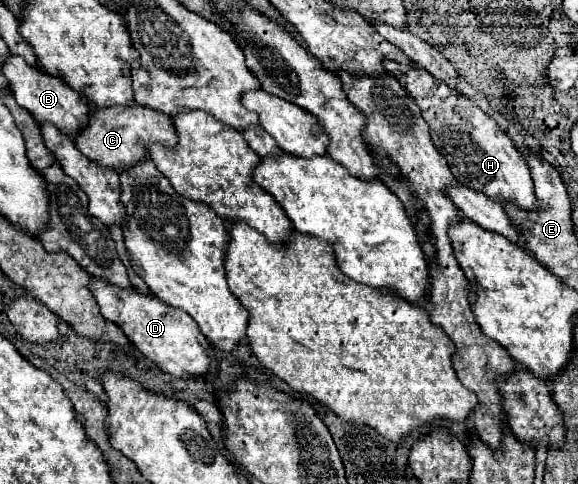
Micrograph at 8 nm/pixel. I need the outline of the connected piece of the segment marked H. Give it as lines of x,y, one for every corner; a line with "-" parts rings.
384,60
384,68
388,74
398,78
398,82
420,106
422,118
430,126
430,136
436,150
446,158
454,178
460,184
474,188
494,198
496,202
516,202
520,208
526,210
538,208
526,160
514,148
514,142
508,138
508,134
502,132
500,126
486,112
482,112
468,96
450,90
446,84
430,76
420,66
406,66
394,60

